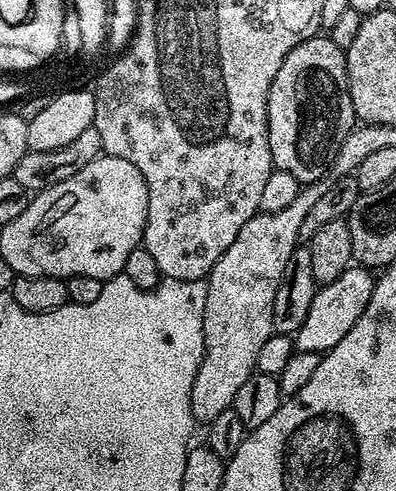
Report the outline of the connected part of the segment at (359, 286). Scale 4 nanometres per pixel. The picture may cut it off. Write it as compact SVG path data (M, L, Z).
M352 265L337 277L337 281L322 284L313 297L313 305L309 305L309 314L301 321L301 329L293 336L296 351L318 351L326 353L333 350L337 341L357 325L357 317L365 313L365 305L369 305L369 297L373 297L376 276L366 267Z

